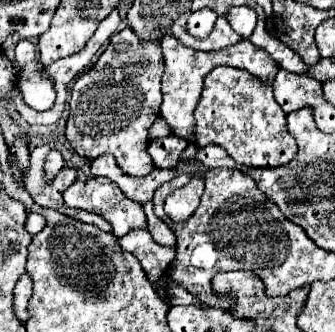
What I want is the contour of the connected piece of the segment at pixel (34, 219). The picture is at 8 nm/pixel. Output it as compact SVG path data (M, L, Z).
M31 212L29 216L27 216L27 230L31 232L31 234L37 234L39 230L43 230L45 228L45 218L41 216L41 214L35 214L35 212Z

